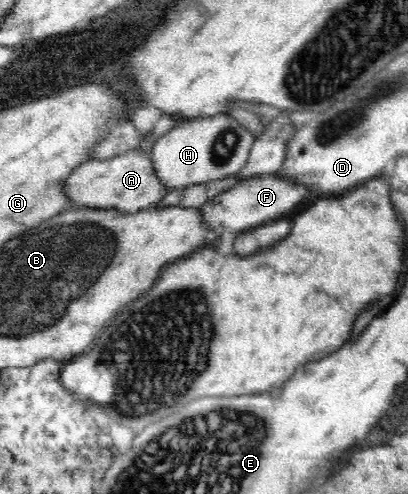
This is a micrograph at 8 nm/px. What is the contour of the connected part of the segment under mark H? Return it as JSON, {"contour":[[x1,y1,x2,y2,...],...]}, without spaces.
{"contour":[[227,113,183,121,162,135,149,154,153,169,167,190,202,185,239,173,257,138]]}

